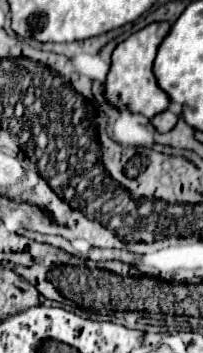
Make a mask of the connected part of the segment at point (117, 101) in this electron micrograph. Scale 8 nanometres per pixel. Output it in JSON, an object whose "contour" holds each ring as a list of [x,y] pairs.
{"contour":[[[153,22],[139,32],[131,34],[127,40],[117,44],[111,56],[111,70],[107,74],[103,94],[117,110],[129,110],[135,114],[143,114],[147,118],[153,118],[155,114],[167,110],[169,96],[157,86],[157,80],[153,76],[153,60],[157,54],[157,48],[161,40],[167,36],[171,24],[169,22]]]}

